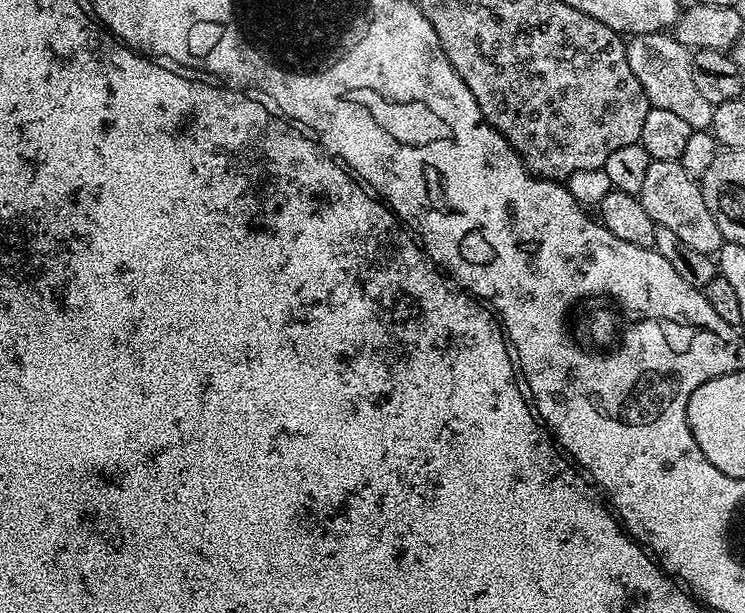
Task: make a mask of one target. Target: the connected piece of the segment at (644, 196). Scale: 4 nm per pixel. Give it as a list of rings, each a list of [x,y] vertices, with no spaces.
[[[652,159],[638,195],[646,214],[650,214],[657,228],[671,230],[677,238],[686,242],[686,246],[698,250],[698,254],[712,256],[719,253],[722,245],[726,243],[722,230],[718,230],[718,222],[714,222],[714,214],[710,214],[710,206],[706,206],[700,180],[686,174],[679,160]]]

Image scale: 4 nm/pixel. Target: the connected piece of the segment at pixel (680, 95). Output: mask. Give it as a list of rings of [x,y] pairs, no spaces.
[[[647,32],[628,36],[624,45],[626,62],[634,70],[634,78],[642,86],[649,105],[678,114],[693,130],[708,130],[712,127],[712,105],[702,98],[697,90],[692,73],[692,57],[689,49],[679,44],[675,35],[664,32]]]

